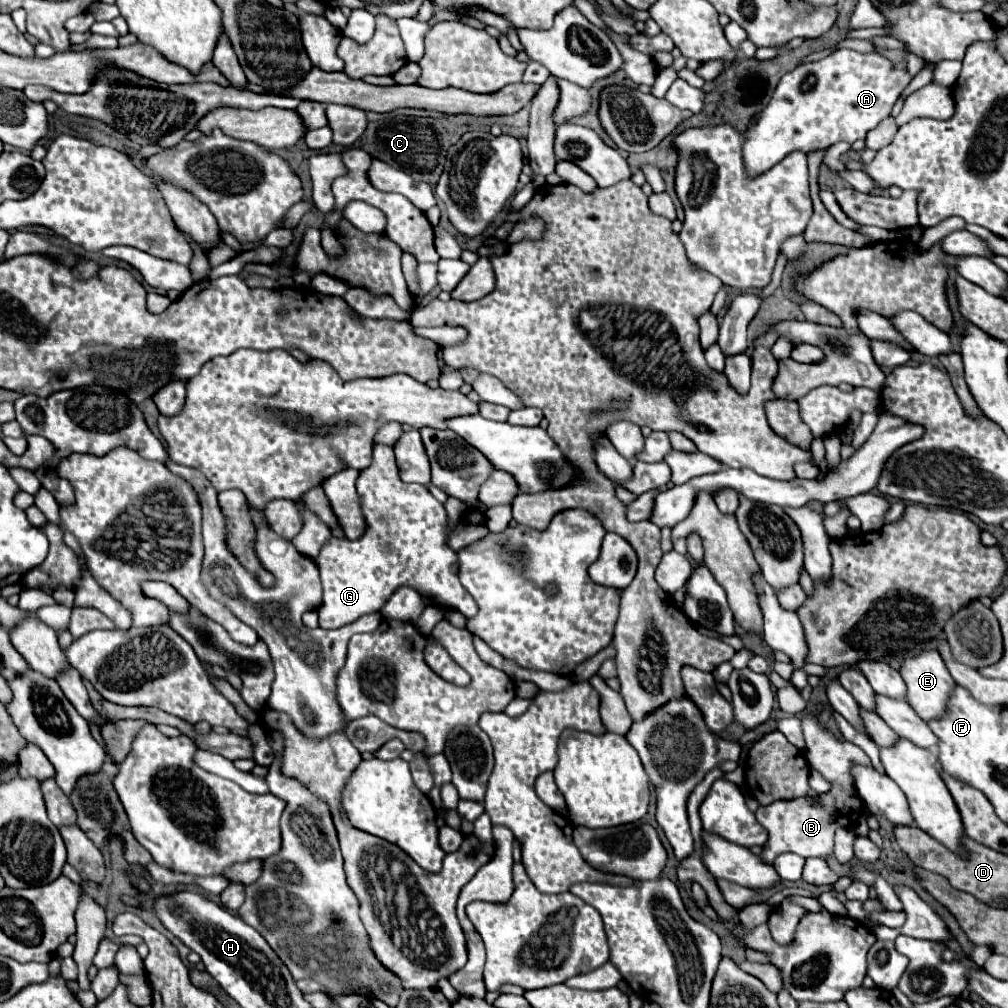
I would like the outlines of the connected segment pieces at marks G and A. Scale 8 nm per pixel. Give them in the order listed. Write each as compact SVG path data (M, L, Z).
M373 447L373 463L359 473L356 489L367 523L365 533L355 541L327 539L315 559L323 581L323 603L317 609L319 625L323 629L343 627L361 615L375 613L399 585L419 589L433 597L441 609L475 615L477 607L457 577L457 553L447 545L451 533L447 533L445 507L429 495L425 485L403 483L399 479L393 447Z
M835 49L827 57L819 61L807 61L785 73L775 89L771 103L757 115L757 123L747 129L743 143L743 167L749 177L759 177L769 171L775 163L785 159L793 151L811 153L819 149L827 149L837 141L855 143L857 139L865 139L865 135L875 129L883 119L889 117L897 97L911 83L911 75L903 69L897 69L887 57L881 53L857 53L851 49Z

